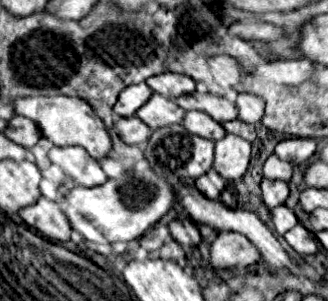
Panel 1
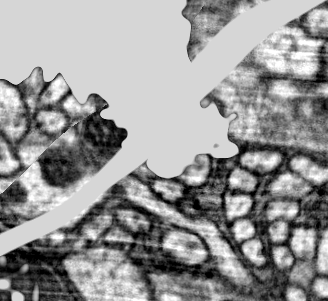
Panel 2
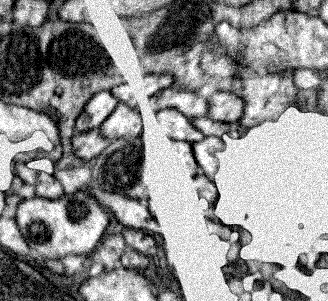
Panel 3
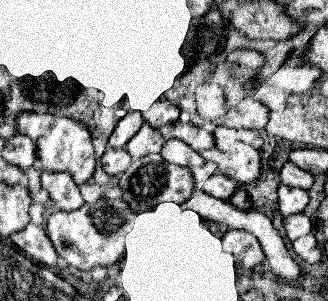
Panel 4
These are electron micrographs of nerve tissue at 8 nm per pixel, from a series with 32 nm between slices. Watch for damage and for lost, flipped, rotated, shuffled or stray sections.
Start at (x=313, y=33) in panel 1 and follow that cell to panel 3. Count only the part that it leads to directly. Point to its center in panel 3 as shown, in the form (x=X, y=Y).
(x=288, y=41)

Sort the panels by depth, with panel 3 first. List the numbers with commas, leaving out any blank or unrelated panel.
3, 2, 4, 1

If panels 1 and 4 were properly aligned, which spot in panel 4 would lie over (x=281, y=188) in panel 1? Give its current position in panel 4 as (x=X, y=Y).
(x=300, y=195)

